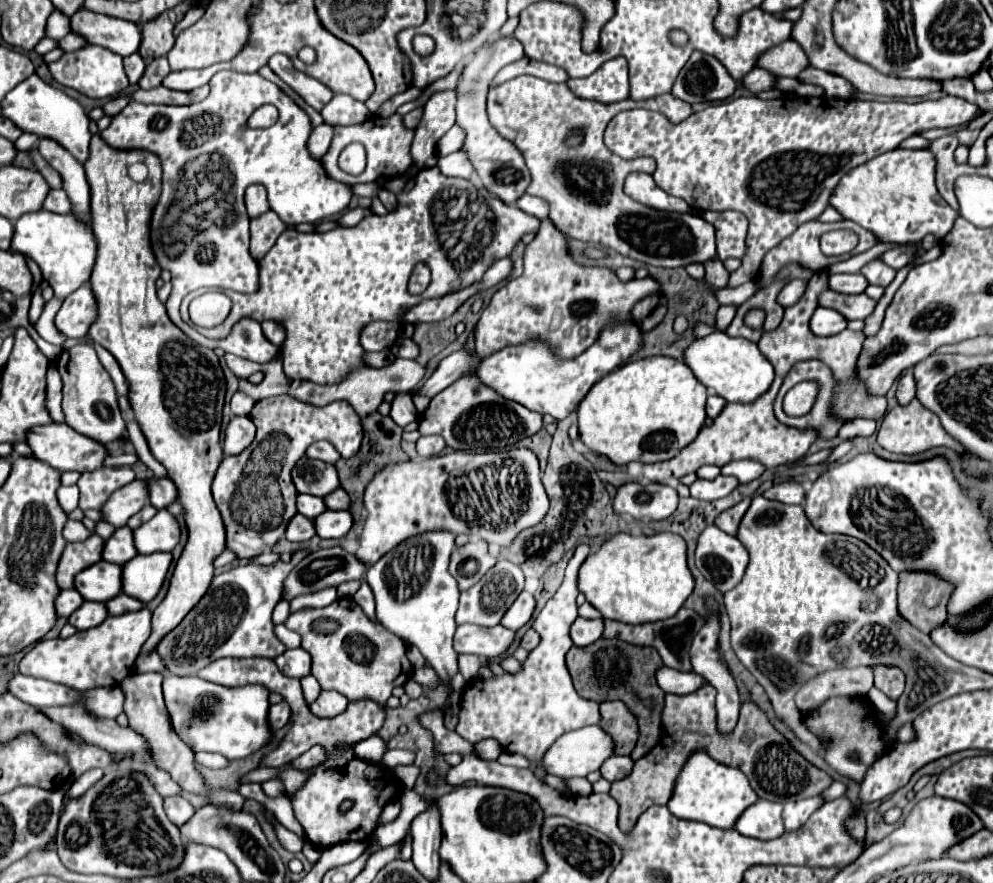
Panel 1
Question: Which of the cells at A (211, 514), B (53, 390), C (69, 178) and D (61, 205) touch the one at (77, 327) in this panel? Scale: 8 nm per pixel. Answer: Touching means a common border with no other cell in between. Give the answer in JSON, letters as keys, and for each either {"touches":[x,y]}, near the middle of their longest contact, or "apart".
{"A":{"touches":[96,308]},"B":"apart","C":"apart","D":"apart"}

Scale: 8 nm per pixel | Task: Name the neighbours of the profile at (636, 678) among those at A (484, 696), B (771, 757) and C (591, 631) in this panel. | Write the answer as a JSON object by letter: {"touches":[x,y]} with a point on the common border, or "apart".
{"A":{"touches":[572,681]},"B":{"touches":[660,730]},"C":{"touches":[587,644]}}

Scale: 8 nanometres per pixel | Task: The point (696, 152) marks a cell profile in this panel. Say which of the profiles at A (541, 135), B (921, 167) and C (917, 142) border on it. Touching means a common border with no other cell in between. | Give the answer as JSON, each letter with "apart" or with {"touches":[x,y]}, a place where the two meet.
{"A":{"touches":[642,155]},"B":{"touches":[855,168]},"C":{"touches":[908,137]}}

